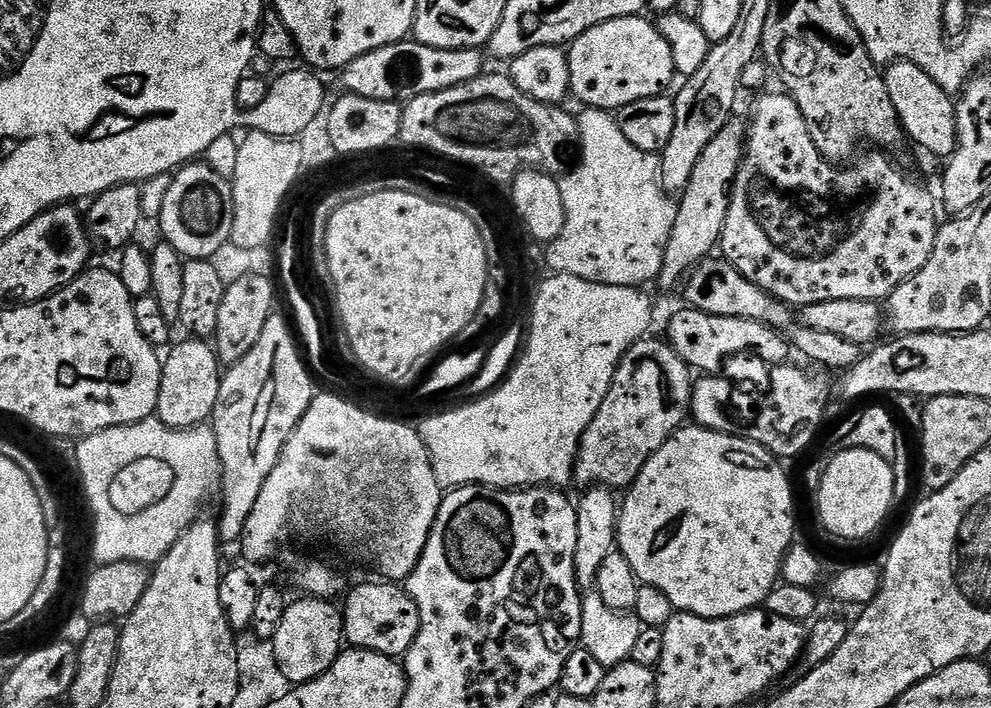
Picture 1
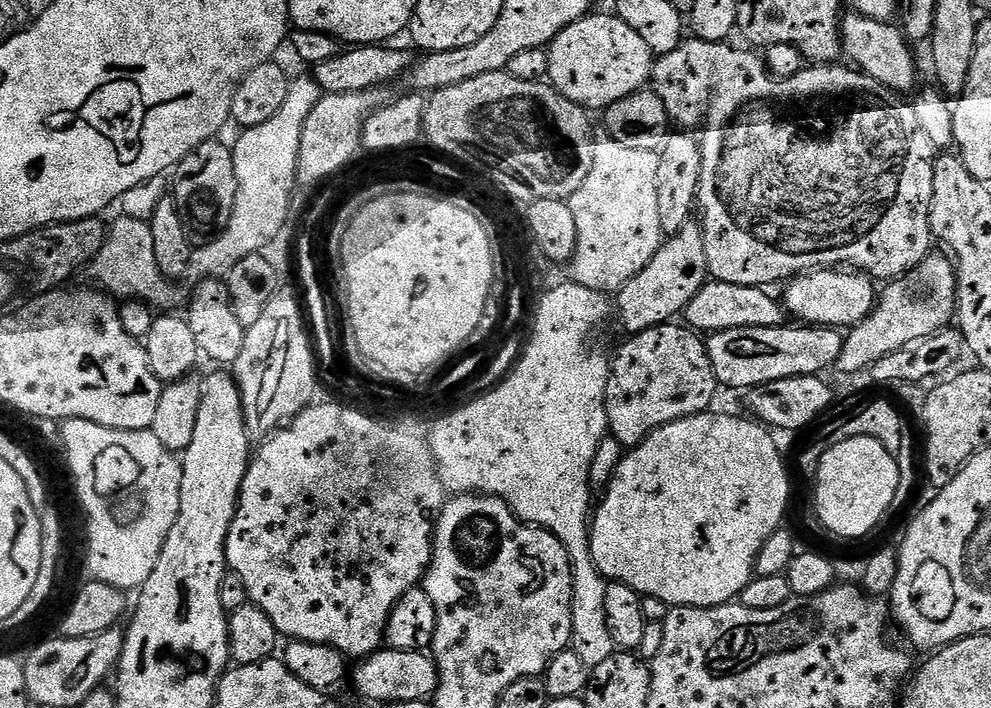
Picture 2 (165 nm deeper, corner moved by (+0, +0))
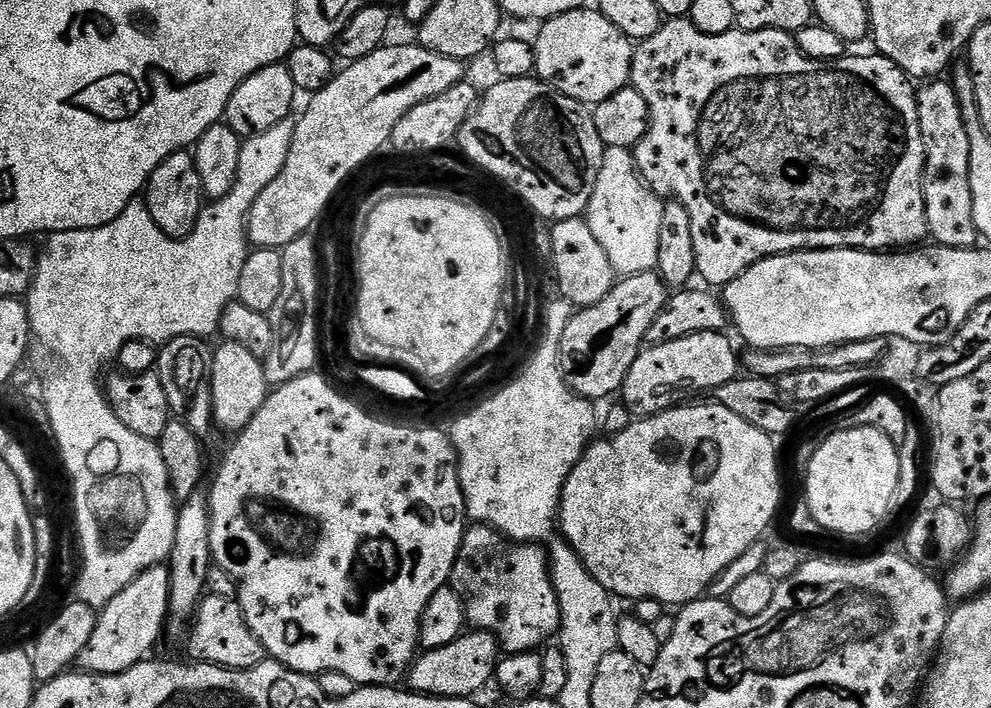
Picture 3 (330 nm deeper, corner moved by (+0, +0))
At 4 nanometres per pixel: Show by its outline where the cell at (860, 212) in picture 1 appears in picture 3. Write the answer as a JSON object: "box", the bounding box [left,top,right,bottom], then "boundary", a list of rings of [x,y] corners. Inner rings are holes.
{"box":[630,18,929,290],"boundary":[[[688,18],[683,20],[665,19],[661,23],[659,30],[654,34],[650,34],[650,38],[641,40],[635,45],[632,54],[632,79],[630,84],[631,87],[638,90],[638,94],[642,94],[642,98],[646,98],[646,106],[648,107],[648,129],[634,149],[636,169],[639,170],[645,184],[657,196],[671,198],[675,203],[686,206],[686,214],[690,214],[690,231],[694,234],[696,271],[699,279],[705,280],[705,282],[703,281],[705,285],[716,290],[723,289],[725,284],[734,282],[734,278],[738,278],[746,270],[750,270],[750,266],[754,266],[758,261],[765,260],[771,256],[781,256],[787,252],[807,252],[822,248],[858,248],[865,252],[883,252],[885,250],[904,250],[909,246],[919,245],[929,239],[928,219],[926,218],[926,206],[924,205],[924,143],[922,142],[922,130],[920,129],[919,108],[916,105],[917,89],[908,75],[897,64],[890,62],[890,58],[879,54],[871,55],[852,56],[852,54],[845,54],[839,60],[811,60],[811,58],[804,56],[800,46],[796,43],[796,37],[793,33],[767,28],[766,30],[754,30],[753,32],[733,30],[726,34],[702,34],[693,26],[691,19]]]}

